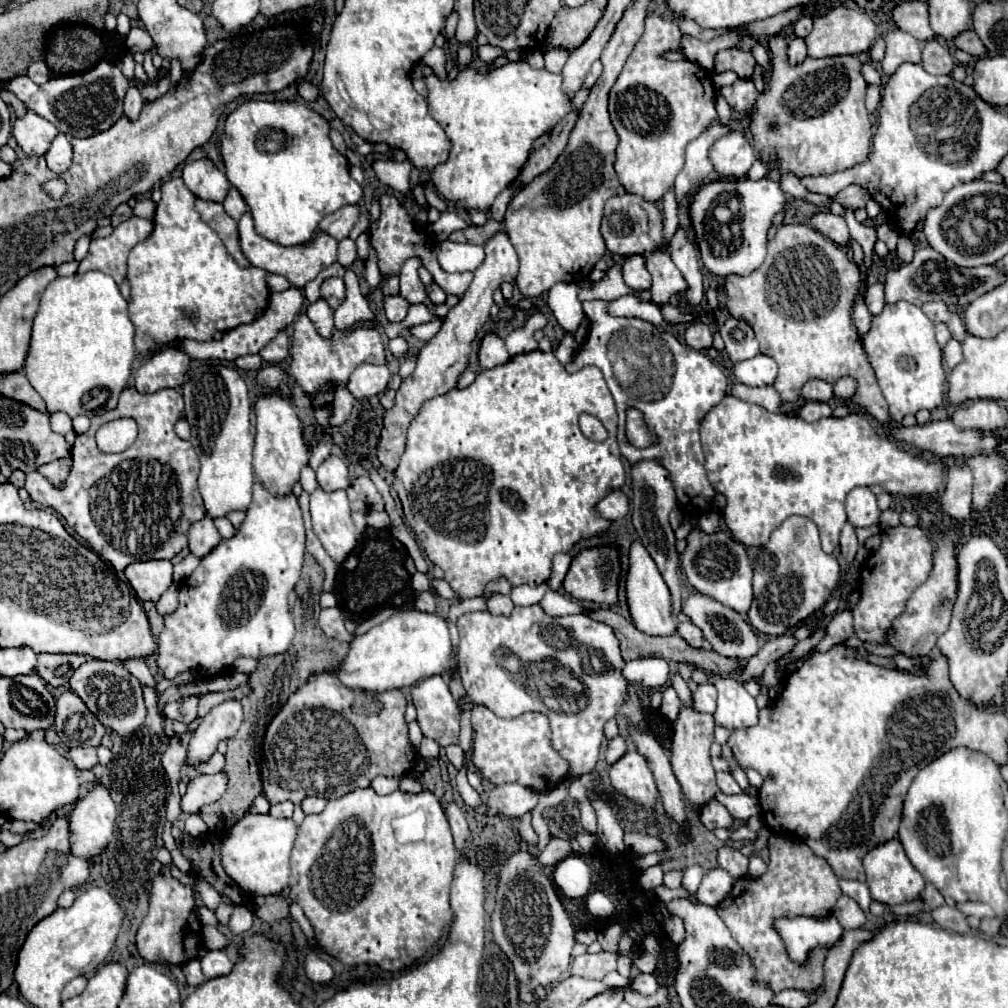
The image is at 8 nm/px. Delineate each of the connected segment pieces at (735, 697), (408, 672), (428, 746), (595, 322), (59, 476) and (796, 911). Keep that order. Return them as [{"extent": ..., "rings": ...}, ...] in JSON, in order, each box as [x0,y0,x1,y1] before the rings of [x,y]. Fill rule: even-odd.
[{"extent":[710,674,758,730],"rings":[[[712,674],[710,682],[718,688],[722,700],[714,714],[716,724],[736,730],[744,726],[754,726],[758,722],[756,700],[746,692],[742,682],[734,678],[724,678],[720,674]]]},{"extent":[338,610,452,692],"rings":[[[400,610],[350,642],[350,652],[338,668],[338,676],[346,688],[384,692],[412,686],[434,674],[444,674],[450,666],[450,654],[452,642],[444,616],[436,612]]]},{"extent":[420,738,440,758],"rings":[[[422,738],[422,744],[420,744],[420,756],[424,756],[424,758],[438,758],[438,752],[440,752],[440,748],[438,748],[438,744],[434,742],[434,740],[428,740],[428,738]]]},{"extent":[566,300,726,518],"rings":[[[586,300],[582,302],[582,308],[590,320],[588,342],[582,344],[578,354],[566,364],[566,370],[576,372],[590,364],[602,370],[618,410],[618,444],[622,456],[630,462],[630,466],[640,460],[654,460],[664,466],[670,474],[678,508],[690,518],[700,518],[712,510],[712,498],[716,492],[706,478],[698,424],[706,412],[726,396],[726,376],[704,352],[682,346],[670,332],[640,318],[620,318],[608,314],[608,300]],[[614,332],[622,332],[622,346],[618,344],[622,358],[618,364],[608,358],[608,336],[614,336]],[[628,406],[638,406],[638,410],[644,412],[650,430],[660,438],[658,444],[644,450],[628,444],[624,432]]]},{"extent":[36,458,72,486],"rings":[[[64,458],[64,460],[56,460],[56,462],[50,462],[50,464],[44,464],[44,466],[36,468],[36,470],[38,470],[46,480],[50,480],[54,486],[60,486],[60,484],[68,478],[70,464],[72,464],[72,460],[70,460],[70,458]]]},{"extent":[716,834,842,992],"rings":[[[772,834],[770,836],[770,864],[760,878],[740,878],[734,886],[744,886],[740,892],[732,892],[726,900],[716,906],[718,916],[724,920],[732,938],[744,948],[756,966],[756,980],[770,982],[774,992],[796,988],[796,990],[816,990],[822,986],[822,964],[826,958],[824,948],[810,952],[806,964],[796,964],[788,958],[786,948],[772,922],[780,916],[816,916],[824,918],[832,914],[836,900],[842,896],[838,878],[824,858],[812,854],[812,850],[794,834]]]}]

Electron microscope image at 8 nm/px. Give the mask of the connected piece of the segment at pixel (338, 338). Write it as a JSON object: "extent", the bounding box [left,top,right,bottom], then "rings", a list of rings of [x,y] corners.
{"extent":[256,314,386,396],"rings":[[[300,314],[292,324],[292,328],[294,328],[294,334],[292,334],[290,366],[282,368],[276,364],[264,364],[256,372],[256,382],[264,388],[264,394],[282,396],[282,384],[286,384],[286,380],[294,380],[310,396],[316,394],[324,384],[346,388],[350,374],[360,364],[386,364],[386,346],[382,340],[382,330],[378,326],[334,330],[330,338],[324,338],[318,334],[314,322],[306,314]]]}

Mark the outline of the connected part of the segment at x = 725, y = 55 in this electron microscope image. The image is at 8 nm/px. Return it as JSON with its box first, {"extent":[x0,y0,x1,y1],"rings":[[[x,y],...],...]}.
{"extent":[714,48,756,78],"rings":[[[728,48],[724,52],[716,54],[714,60],[714,72],[722,72],[722,70],[734,70],[738,72],[740,78],[750,78],[754,72],[756,60],[750,52],[742,52],[738,48]]]}

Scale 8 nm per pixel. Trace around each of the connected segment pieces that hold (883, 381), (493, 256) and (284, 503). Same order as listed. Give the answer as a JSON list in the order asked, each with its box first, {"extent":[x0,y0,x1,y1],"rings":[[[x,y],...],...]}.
[{"extent":[862,300,946,424],"rings":[[[904,300],[886,304],[880,316],[872,320],[872,328],[862,338],[862,344],[888,402],[892,422],[900,424],[906,414],[916,414],[922,408],[934,410],[942,404],[946,384],[942,370],[942,348],[934,338],[934,324],[916,304],[908,304]]]},{"extent":[376,230,518,472],"rings":[[[504,230],[496,232],[486,244],[484,244],[484,252],[486,258],[484,262],[474,270],[474,280],[468,288],[468,292],[464,294],[464,298],[460,300],[460,304],[456,304],[454,308],[450,308],[444,326],[440,328],[440,332],[418,352],[416,358],[416,370],[402,382],[400,390],[396,392],[396,402],[390,410],[384,412],[384,422],[382,422],[382,432],[380,438],[376,442],[376,456],[380,460],[380,464],[394,472],[398,468],[400,456],[404,452],[404,444],[406,444],[406,430],[408,424],[418,416],[420,406],[440,394],[450,392],[452,388],[456,388],[460,374],[466,370],[468,364],[468,354],[470,354],[470,342],[476,338],[476,332],[482,328],[482,324],[488,320],[490,316],[490,306],[492,306],[492,294],[494,290],[502,284],[502,282],[514,282],[516,272],[518,272],[518,254],[508,238],[508,234]]]},{"extent":[156,484,304,680],"rings":[[[254,484],[252,504],[236,536],[222,540],[180,584],[178,608],[164,616],[164,630],[156,640],[158,672],[166,680],[174,680],[180,672],[196,670],[204,674],[196,680],[210,680],[230,672],[238,656],[260,660],[286,652],[294,638],[288,594],[300,578],[304,542],[296,496],[276,498]]]}]

